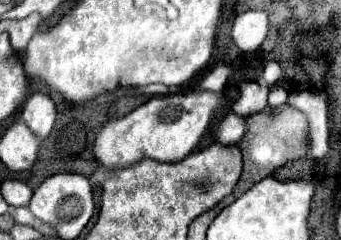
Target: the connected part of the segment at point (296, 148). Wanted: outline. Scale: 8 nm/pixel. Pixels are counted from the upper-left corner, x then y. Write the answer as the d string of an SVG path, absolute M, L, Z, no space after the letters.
M283 104L279 108L267 108L247 118L247 138L239 142L239 148L243 150L243 174L239 184L235 186L235 192L223 200L223 206L231 204L237 196L241 196L259 180L271 176L273 170L285 166L291 160L305 158L309 152L309 120L303 112L291 108L289 104Z

